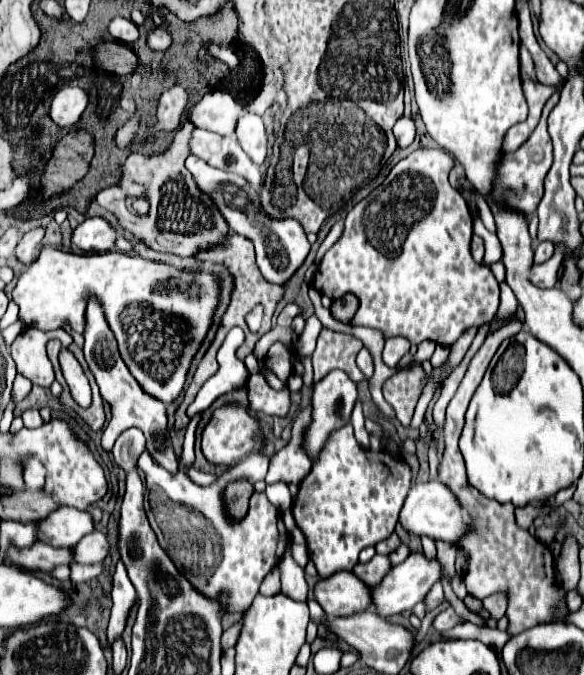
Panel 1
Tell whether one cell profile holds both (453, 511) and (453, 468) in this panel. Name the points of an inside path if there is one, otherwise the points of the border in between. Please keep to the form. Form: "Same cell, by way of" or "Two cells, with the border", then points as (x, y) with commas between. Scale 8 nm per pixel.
Two cells, with the border (439, 480), (442, 480), (452, 489), (456, 494), (457, 500), (460, 500), (467, 512), (475, 518), (476, 528)

